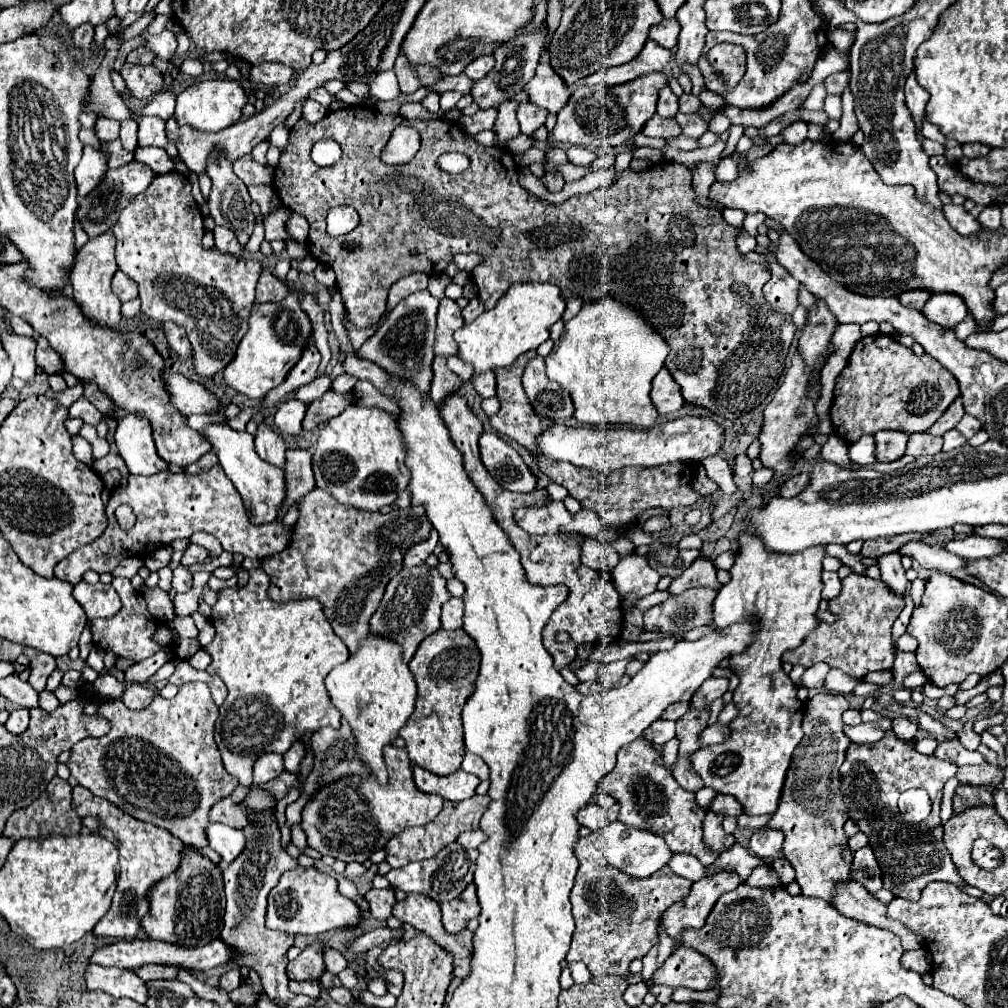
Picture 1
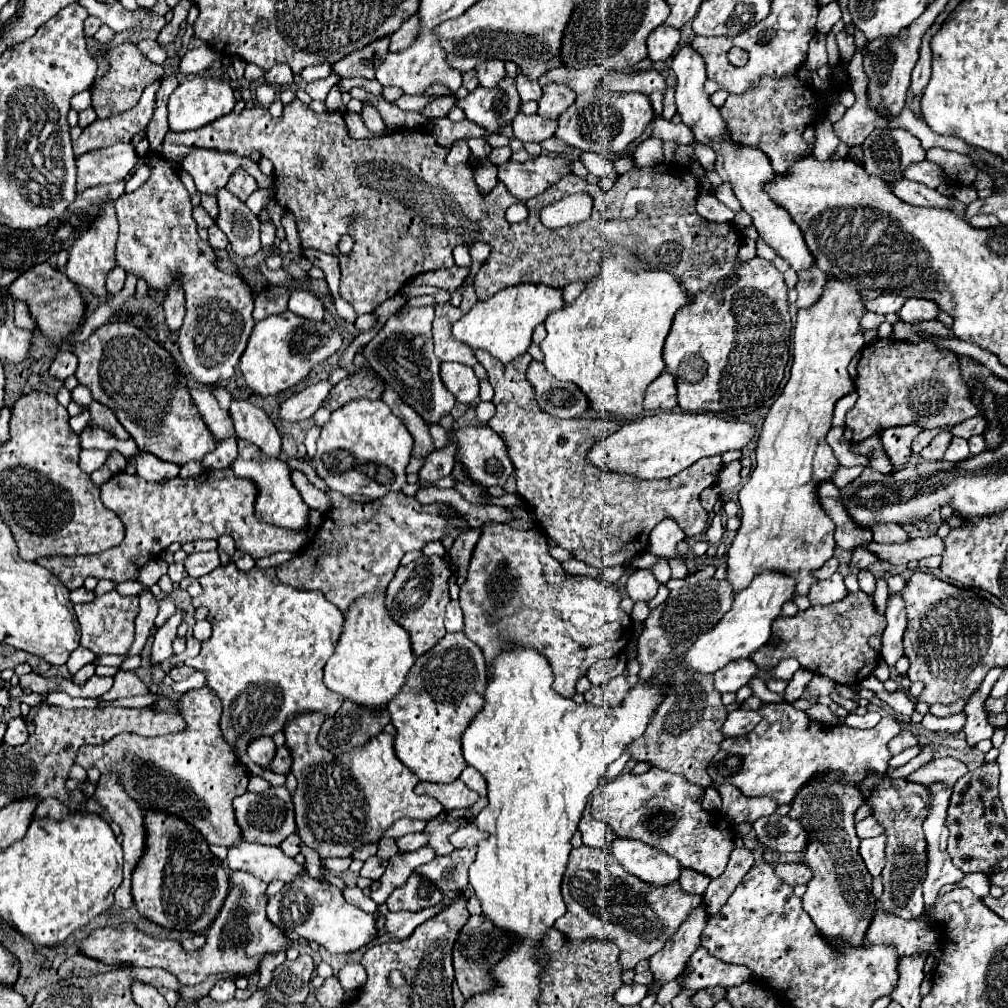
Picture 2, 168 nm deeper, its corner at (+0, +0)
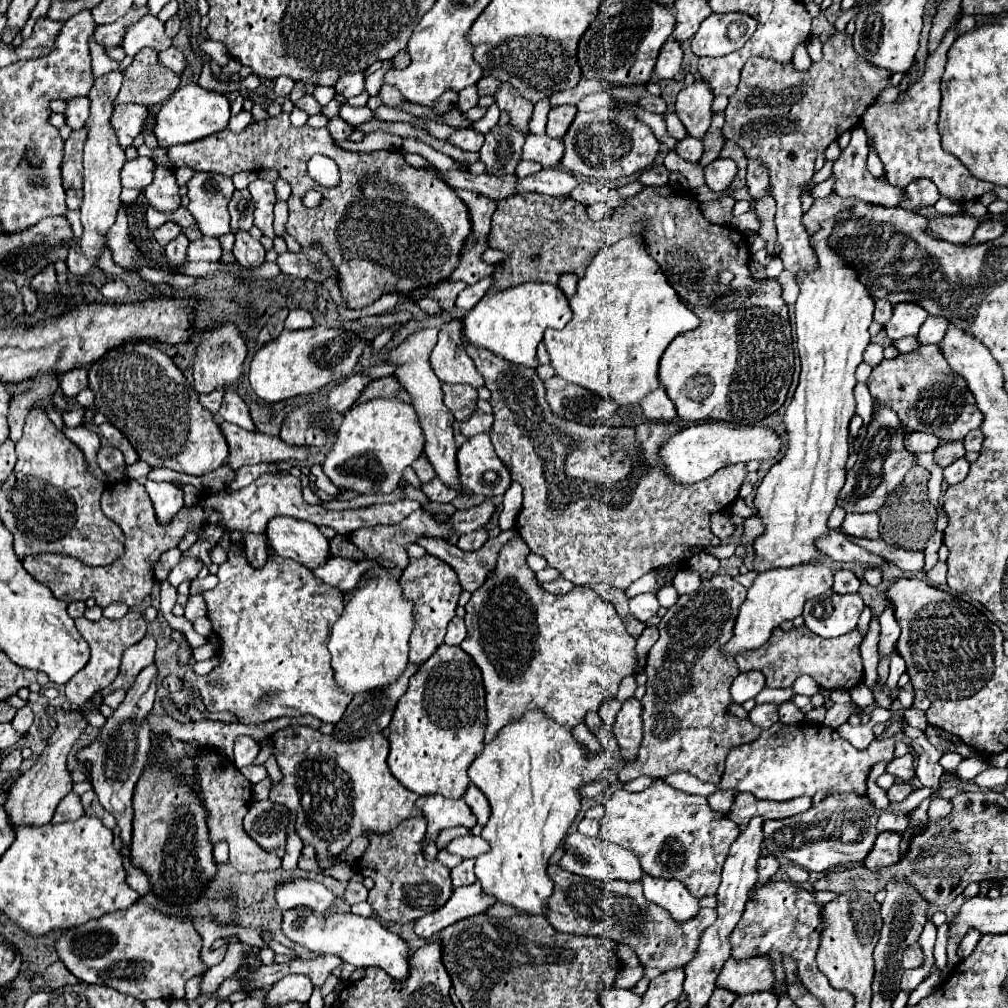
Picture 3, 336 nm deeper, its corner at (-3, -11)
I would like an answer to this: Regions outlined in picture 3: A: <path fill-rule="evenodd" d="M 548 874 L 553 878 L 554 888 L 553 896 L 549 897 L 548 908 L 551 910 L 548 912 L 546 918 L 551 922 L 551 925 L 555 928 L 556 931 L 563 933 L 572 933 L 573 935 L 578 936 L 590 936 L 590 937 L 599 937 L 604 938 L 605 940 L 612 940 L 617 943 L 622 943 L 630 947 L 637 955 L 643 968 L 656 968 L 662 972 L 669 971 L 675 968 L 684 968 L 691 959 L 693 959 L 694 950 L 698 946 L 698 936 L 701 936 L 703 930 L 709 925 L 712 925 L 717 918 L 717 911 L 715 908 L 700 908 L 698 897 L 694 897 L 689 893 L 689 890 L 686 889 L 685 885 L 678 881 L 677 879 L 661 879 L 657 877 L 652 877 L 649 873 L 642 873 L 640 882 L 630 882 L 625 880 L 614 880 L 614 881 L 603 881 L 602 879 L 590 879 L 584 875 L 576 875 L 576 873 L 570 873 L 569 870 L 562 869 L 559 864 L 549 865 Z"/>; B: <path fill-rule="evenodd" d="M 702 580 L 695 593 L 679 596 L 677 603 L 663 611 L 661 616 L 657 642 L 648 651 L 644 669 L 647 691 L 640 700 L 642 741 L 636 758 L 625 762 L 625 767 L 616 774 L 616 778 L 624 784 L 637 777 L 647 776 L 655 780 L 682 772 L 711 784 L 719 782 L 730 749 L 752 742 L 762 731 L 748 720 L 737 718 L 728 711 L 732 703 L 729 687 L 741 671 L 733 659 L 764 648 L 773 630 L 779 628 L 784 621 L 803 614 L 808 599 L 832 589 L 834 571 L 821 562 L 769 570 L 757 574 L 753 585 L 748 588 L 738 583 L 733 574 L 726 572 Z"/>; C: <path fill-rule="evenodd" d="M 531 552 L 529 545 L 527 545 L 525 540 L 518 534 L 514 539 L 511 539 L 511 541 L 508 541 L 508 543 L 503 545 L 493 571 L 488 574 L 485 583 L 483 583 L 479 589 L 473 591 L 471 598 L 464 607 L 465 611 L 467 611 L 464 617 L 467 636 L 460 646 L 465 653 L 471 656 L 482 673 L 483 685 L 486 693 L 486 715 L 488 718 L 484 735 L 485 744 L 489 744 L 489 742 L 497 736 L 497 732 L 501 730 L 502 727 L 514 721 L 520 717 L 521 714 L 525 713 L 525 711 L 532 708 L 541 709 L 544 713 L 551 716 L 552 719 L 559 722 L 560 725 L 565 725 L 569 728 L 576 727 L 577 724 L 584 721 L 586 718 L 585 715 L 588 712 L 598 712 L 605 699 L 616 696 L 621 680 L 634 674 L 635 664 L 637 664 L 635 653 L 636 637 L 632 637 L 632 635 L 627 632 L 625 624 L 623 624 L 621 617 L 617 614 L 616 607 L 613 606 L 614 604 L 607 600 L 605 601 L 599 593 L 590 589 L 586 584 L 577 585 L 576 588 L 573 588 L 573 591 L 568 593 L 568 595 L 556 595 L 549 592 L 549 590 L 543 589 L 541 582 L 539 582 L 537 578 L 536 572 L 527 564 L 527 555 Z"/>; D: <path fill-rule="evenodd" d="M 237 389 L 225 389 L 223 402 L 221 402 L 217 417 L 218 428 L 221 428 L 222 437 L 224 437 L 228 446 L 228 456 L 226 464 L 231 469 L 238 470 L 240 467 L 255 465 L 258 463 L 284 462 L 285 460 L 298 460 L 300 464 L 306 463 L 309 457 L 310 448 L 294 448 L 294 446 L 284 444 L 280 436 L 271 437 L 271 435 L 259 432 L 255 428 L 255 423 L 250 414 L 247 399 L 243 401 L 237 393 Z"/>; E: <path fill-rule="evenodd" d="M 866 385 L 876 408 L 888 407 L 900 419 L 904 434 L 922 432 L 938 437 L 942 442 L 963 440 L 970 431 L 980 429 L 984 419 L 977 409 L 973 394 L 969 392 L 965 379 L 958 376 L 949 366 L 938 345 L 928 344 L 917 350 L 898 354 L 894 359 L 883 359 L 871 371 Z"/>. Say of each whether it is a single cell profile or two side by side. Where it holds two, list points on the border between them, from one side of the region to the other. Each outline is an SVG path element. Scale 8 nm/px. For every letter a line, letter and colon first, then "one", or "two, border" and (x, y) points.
A: two, border (640, 882), (643, 895), (677, 920), (692, 916), (700, 908)
B: two, border (748, 588), (746, 597), (738, 607), (731, 635), (717, 650), (727, 659), (732, 659)
C: one
D: two, border (219, 420), (232, 422), (246, 430), (258, 430)
E: one

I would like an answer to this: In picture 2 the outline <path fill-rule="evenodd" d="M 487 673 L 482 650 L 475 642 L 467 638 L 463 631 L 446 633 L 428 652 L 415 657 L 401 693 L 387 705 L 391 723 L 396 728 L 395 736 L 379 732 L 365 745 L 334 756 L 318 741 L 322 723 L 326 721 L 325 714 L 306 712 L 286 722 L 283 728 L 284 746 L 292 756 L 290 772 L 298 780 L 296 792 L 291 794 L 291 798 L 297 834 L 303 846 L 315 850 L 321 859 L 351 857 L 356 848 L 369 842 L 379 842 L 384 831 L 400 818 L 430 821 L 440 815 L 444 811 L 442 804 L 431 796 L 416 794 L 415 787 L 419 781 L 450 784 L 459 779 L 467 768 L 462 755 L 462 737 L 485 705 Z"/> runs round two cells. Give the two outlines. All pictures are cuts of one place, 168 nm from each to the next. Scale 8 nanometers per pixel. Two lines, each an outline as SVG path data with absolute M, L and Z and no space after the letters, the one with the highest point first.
M464 632L446 633L428 652L415 657L401 693L387 705L391 723L396 728L394 752L398 760L407 766L419 781L450 784L459 779L467 768L462 755L462 737L464 731L482 711L485 705L485 689L487 686L486 662L482 650L472 642Z
M306 712L283 728L284 746L292 756L290 772L298 780L291 798L303 846L315 850L321 859L351 857L356 848L379 842L384 831L400 818L430 821L444 811L436 798L415 793L419 778L396 757L392 735L379 732L365 745L334 756L318 741L324 721L325 714Z

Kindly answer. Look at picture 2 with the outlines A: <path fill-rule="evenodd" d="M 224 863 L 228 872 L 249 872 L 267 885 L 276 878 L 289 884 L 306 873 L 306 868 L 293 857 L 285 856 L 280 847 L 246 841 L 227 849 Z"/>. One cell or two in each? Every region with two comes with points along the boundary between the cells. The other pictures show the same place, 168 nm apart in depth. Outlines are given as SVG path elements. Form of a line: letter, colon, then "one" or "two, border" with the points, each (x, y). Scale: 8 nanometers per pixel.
A: one

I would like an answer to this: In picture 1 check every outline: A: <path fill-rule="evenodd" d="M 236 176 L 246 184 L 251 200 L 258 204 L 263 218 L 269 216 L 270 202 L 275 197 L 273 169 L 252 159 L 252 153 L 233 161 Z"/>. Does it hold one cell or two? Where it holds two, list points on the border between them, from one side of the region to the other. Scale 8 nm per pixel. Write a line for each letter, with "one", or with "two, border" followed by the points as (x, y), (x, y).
A: two, border (271, 186), (268, 183), (260, 183), (247, 187)

